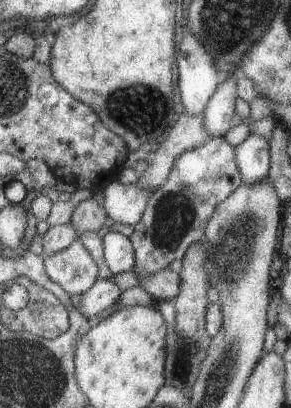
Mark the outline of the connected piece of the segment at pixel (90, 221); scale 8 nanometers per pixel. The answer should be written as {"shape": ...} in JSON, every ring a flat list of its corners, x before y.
{"shape":[[93,198,76,205,70,221,78,239,86,233,97,234,99,229,108,223,106,209]]}

